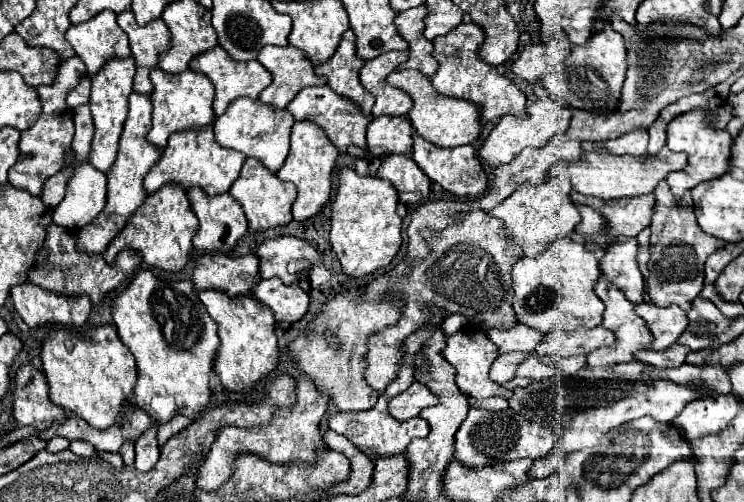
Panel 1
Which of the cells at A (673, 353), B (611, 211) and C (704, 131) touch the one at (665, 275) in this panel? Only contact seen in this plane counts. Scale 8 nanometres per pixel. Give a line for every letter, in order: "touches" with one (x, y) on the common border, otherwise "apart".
A: apart
B: touches (652, 208)
C: touches (673, 194)

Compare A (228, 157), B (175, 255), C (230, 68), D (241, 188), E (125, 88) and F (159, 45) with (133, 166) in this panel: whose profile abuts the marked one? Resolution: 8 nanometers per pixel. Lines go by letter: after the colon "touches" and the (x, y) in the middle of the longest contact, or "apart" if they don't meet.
A: touches (148, 171)
B: touches (125, 223)
C: apart
D: apart
E: touches (121, 132)
F: touches (140, 93)

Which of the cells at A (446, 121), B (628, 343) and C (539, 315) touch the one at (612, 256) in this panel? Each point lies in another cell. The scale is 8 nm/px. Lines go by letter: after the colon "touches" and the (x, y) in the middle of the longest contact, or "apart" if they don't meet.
A: apart
B: touches (617, 289)
C: touches (598, 265)

